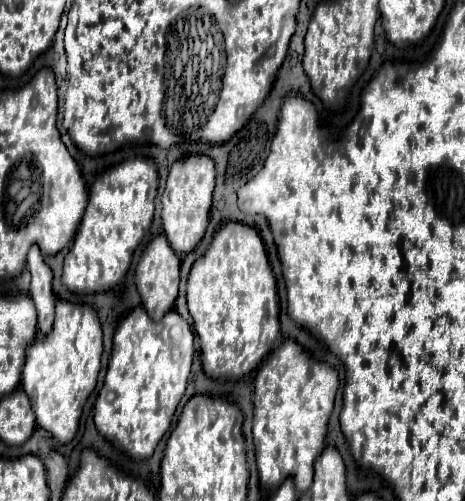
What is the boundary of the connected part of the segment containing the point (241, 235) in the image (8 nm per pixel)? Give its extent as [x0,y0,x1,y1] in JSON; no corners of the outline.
[186,222,280,378]

